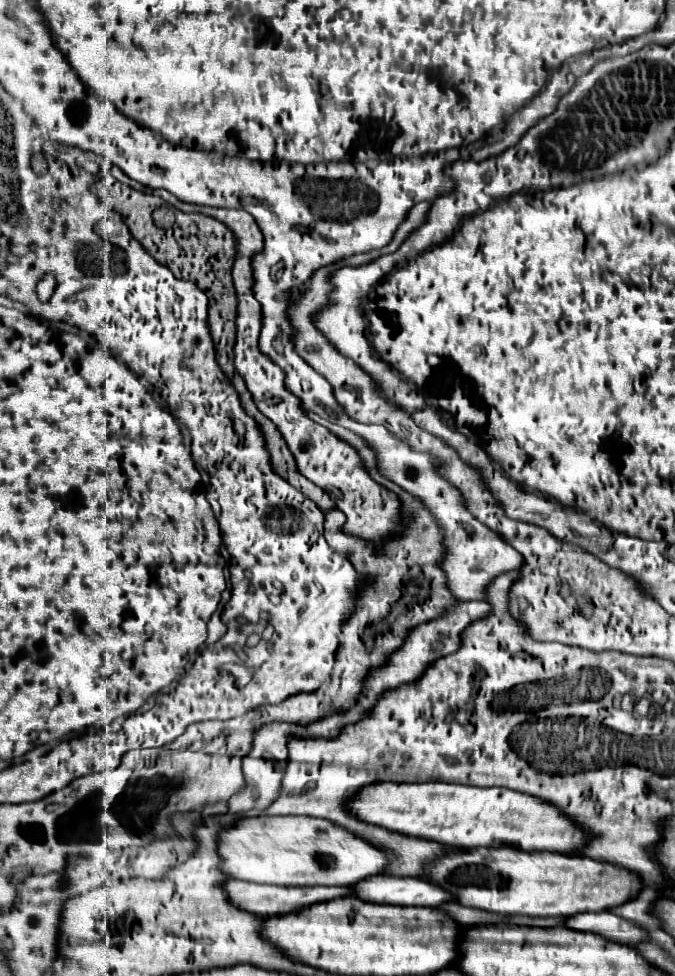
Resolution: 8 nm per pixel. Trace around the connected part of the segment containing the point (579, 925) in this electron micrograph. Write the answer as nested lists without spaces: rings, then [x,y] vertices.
[[[610,912],[604,914],[576,914],[576,918],[564,918],[564,926],[580,932],[590,932],[598,934],[610,942],[620,942],[620,944],[636,944],[644,942],[646,936],[644,932],[634,926],[632,922],[618,918]]]

